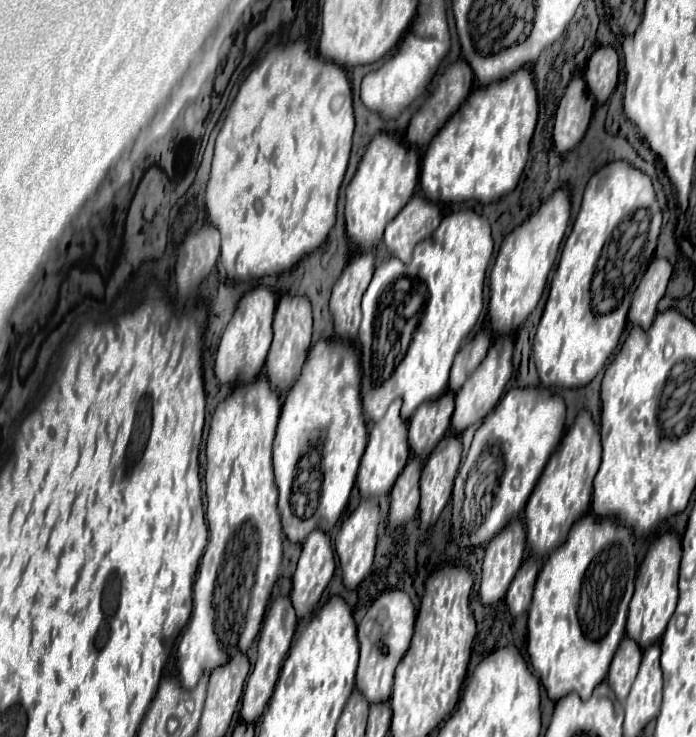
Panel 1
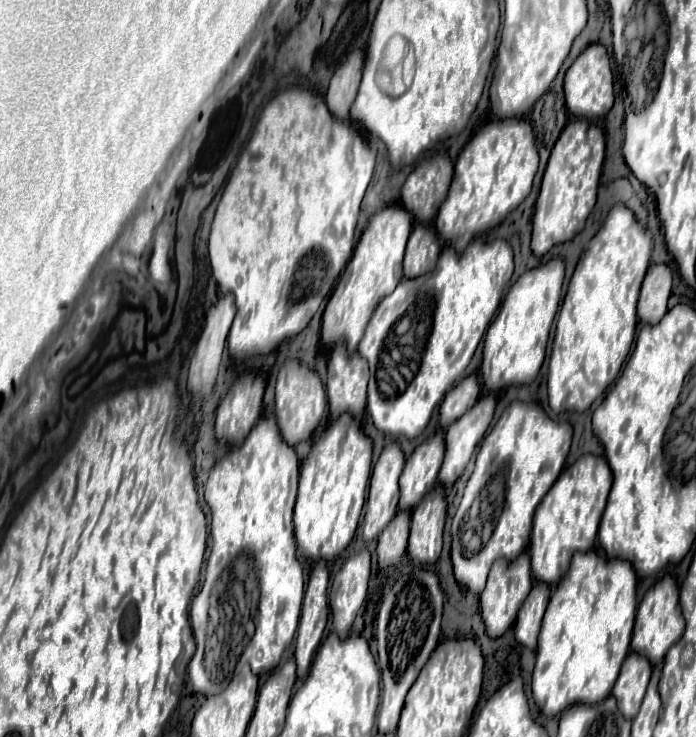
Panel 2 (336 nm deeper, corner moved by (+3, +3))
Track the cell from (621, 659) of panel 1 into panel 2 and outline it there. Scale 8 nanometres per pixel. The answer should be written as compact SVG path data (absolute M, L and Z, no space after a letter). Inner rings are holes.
M630 652L628 658L624 660L624 666L618 674L616 686L612 690L624 718L632 720L638 714L650 674L652 674L652 664L644 656Z

